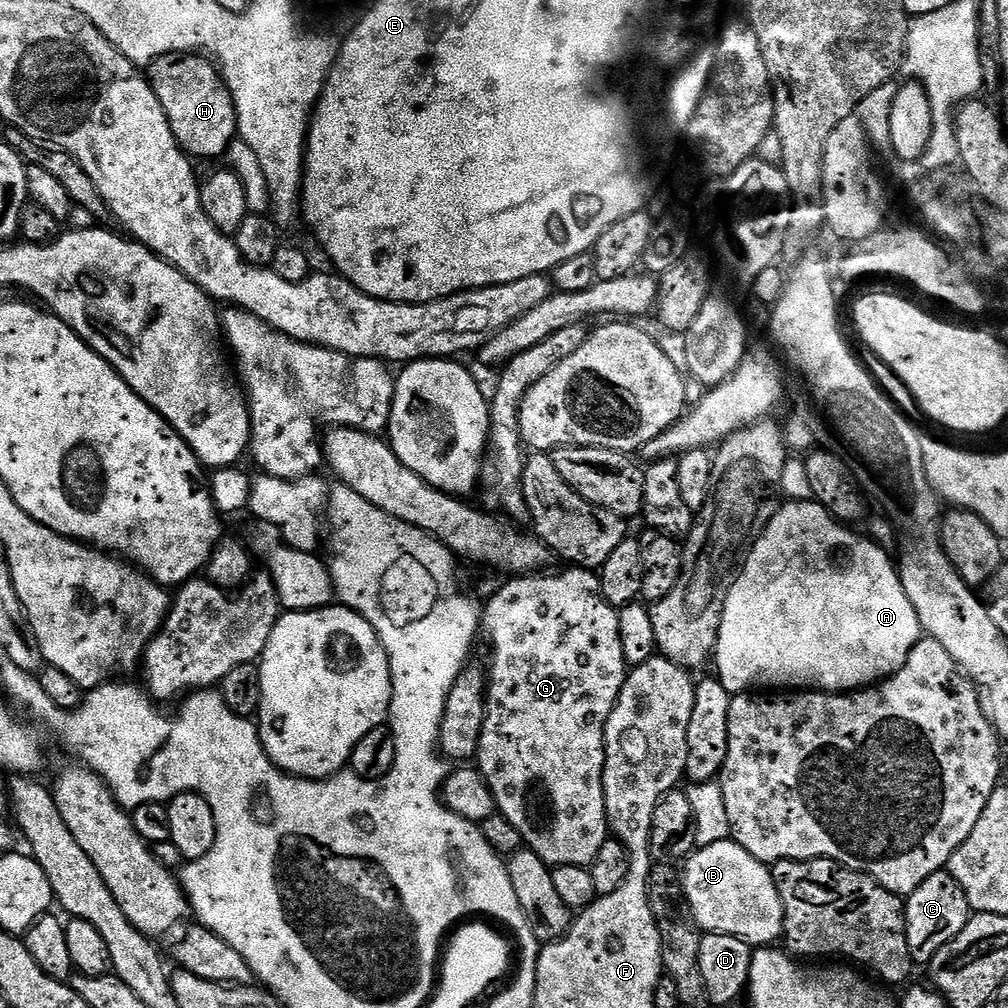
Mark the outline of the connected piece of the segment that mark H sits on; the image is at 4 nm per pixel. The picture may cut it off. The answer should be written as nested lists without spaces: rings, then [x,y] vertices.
[[[200,54],[160,56],[147,65],[146,79],[152,85],[158,102],[162,102],[174,138],[189,157],[223,157],[227,153],[238,136],[236,111],[220,69],[211,59]]]

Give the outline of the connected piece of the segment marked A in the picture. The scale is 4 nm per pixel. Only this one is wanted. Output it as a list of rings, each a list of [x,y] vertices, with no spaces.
[[[793,500],[791,502],[784,502],[784,505],[773,514],[768,520],[768,525],[763,525],[762,531],[755,537],[754,543],[736,577],[735,582],[732,584],[730,594],[726,598],[726,606],[724,607],[724,613],[722,614],[722,622],[720,623],[720,633],[716,639],[716,651],[714,653],[714,665],[716,664],[715,675],[722,682],[724,689],[730,694],[748,694],[753,690],[819,690],[821,692],[855,692],[861,688],[867,688],[869,686],[875,686],[882,680],[888,679],[898,670],[902,670],[902,666],[906,666],[906,658],[910,654],[912,647],[918,643],[922,638],[922,629],[918,622],[918,614],[914,610],[914,606],[910,606],[910,598],[906,598],[906,590],[902,586],[900,581],[900,574],[897,565],[894,563],[893,557],[887,552],[883,552],[879,546],[876,545],[876,541],[869,538],[867,535],[852,532],[853,530],[849,525],[836,520],[826,511],[822,505],[817,504],[815,500]]]

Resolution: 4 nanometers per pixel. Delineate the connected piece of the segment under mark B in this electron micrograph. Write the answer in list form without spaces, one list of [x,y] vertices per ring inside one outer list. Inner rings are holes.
[[[731,838],[714,842],[714,846],[697,847],[692,855],[683,861],[682,887],[688,900],[688,909],[692,911],[697,929],[701,933],[730,934],[747,940],[753,946],[772,946],[783,937],[784,907],[769,865],[742,850],[742,846]]]

